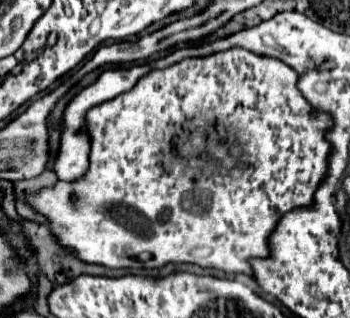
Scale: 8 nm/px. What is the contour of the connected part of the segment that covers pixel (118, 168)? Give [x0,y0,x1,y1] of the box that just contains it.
[28,47,332,275]

